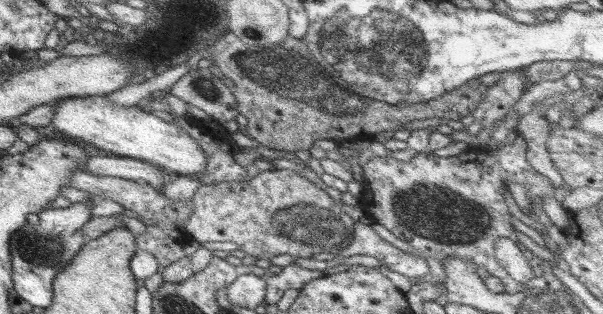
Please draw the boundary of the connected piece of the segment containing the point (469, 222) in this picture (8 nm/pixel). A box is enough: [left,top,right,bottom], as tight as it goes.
[363,133,567,294]

